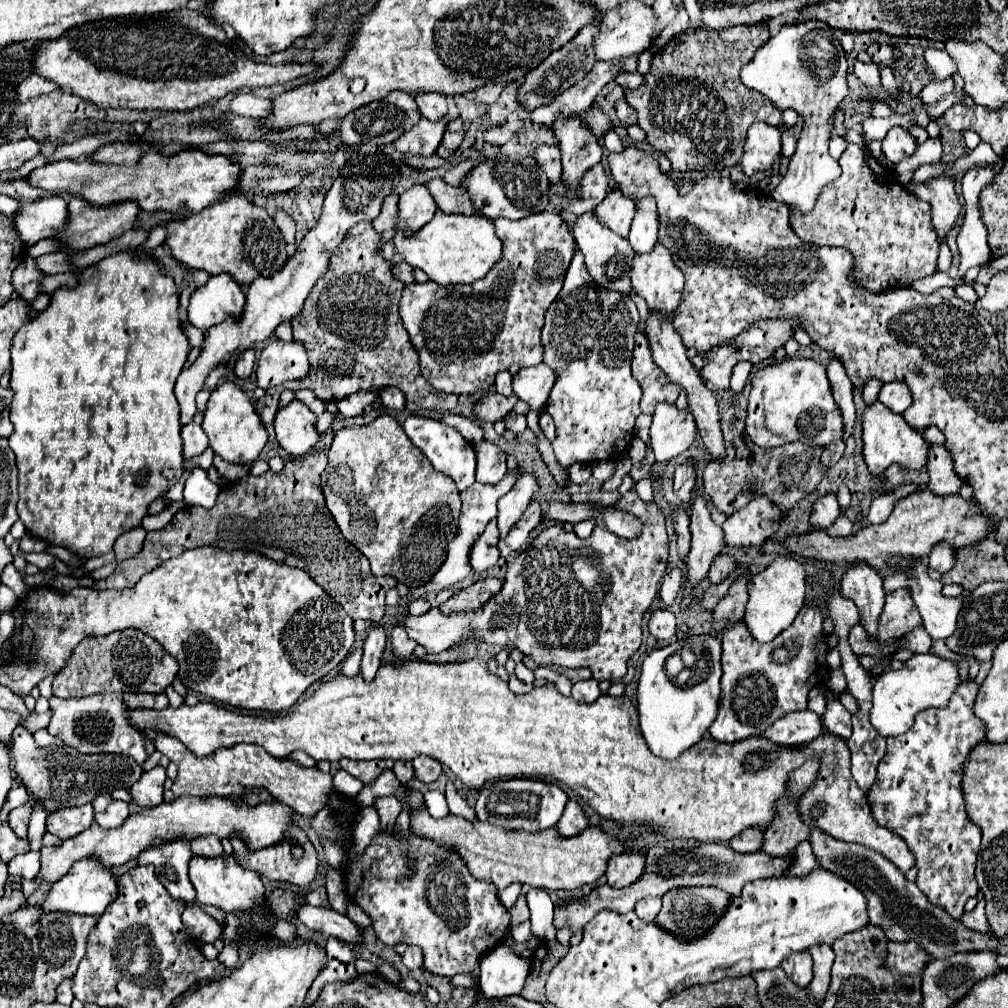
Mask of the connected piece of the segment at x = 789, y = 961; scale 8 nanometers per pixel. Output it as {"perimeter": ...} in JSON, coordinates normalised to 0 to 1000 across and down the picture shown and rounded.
{"perimeter":[[[796,942],[796,944],[788,944],[784,946],[778,954],[776,954],[776,960],[778,964],[786,970],[788,976],[800,980],[806,972],[806,948],[802,942]]]}

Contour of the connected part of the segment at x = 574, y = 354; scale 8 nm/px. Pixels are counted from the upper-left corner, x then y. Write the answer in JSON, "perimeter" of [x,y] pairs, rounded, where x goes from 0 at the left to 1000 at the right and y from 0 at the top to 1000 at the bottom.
{"perimeter":[[[571,248],[563,272],[560,276],[560,284],[552,298],[546,302],[542,310],[542,321],[538,325],[538,359],[542,359],[542,363],[546,363],[552,371],[550,385],[542,399],[542,409],[550,415],[554,429],[552,437],[548,438],[550,450],[562,466],[569,458],[589,460],[599,454],[613,454],[623,446],[625,437],[629,435],[629,419],[635,413],[635,397],[631,397],[631,391],[637,393],[637,387],[625,371],[625,359],[633,319],[635,315],[631,302],[615,290],[601,288],[589,282],[589,278],[581,270],[579,254]]]}

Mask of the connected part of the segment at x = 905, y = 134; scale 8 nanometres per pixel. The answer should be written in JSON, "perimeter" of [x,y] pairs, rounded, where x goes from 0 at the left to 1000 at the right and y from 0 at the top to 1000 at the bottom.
{"perimeter":[[[893,125],[883,127],[879,137],[875,139],[875,151],[883,163],[891,163],[893,159],[905,155],[907,147],[909,147],[909,139],[901,129]]]}

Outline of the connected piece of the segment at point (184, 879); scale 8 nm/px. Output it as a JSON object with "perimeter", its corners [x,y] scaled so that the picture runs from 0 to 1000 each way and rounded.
{"perimeter":[[[175,833],[159,841],[147,841],[137,849],[137,857],[161,857],[161,877],[167,875],[167,885],[185,897],[192,895],[192,879],[187,873],[187,855],[190,851],[188,837]]]}

